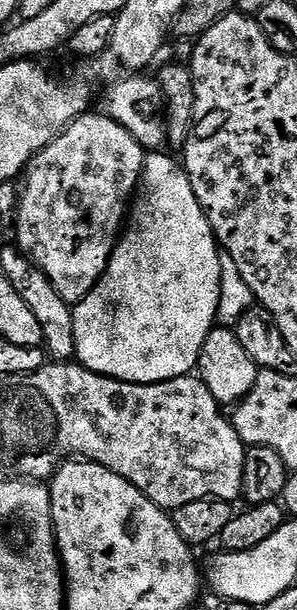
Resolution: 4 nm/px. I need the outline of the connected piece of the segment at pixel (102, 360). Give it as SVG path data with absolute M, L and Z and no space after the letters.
M191 195L184 202L161 200L155 207L135 199L128 216L128 227L123 231L118 245L106 267L106 272L98 279L98 285L73 309L76 330L76 360L82 367L97 372L99 376L111 376L113 380L123 380L129 384L159 384L172 378L189 376L198 367L198 359L204 346L204 338L216 327L218 303L220 302L220 262L216 258L214 232L206 222L206 214L198 207L198 200Z

